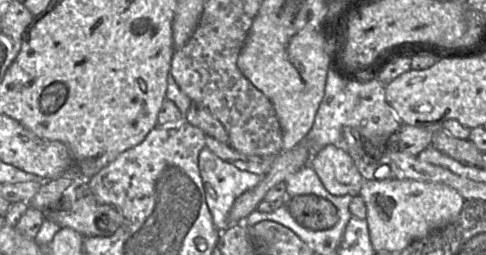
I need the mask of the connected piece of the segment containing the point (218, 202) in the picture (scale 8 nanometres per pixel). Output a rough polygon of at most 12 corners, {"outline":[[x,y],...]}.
{"outline":[[206,147],[198,165],[221,232],[236,198],[262,175],[240,170]]}

